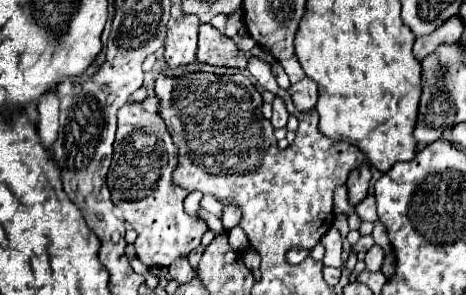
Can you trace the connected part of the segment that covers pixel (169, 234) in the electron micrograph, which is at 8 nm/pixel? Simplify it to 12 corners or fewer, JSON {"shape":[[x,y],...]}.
{"shape":[[119,110],[107,186],[147,268],[195,250],[205,222],[163,118]]}

